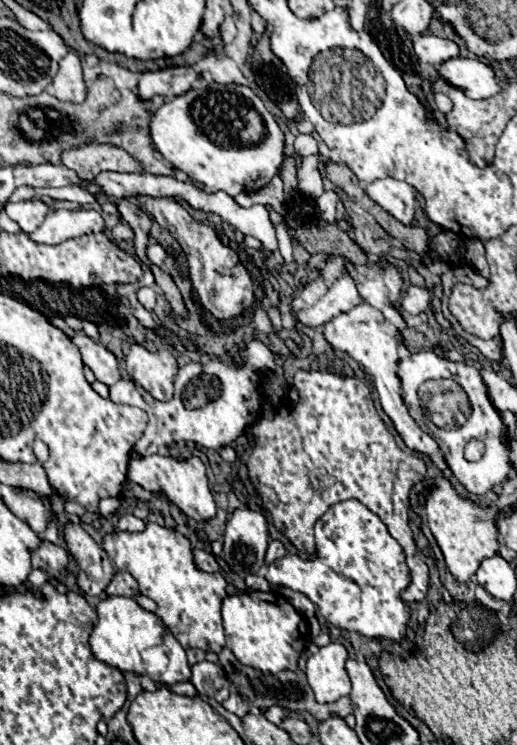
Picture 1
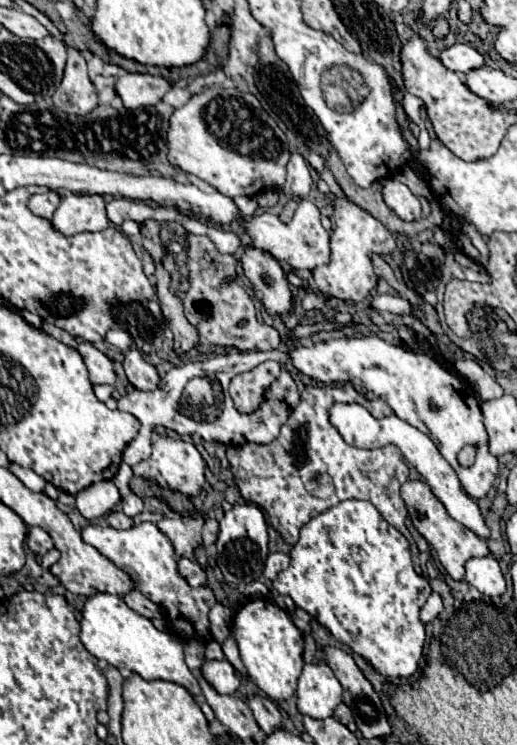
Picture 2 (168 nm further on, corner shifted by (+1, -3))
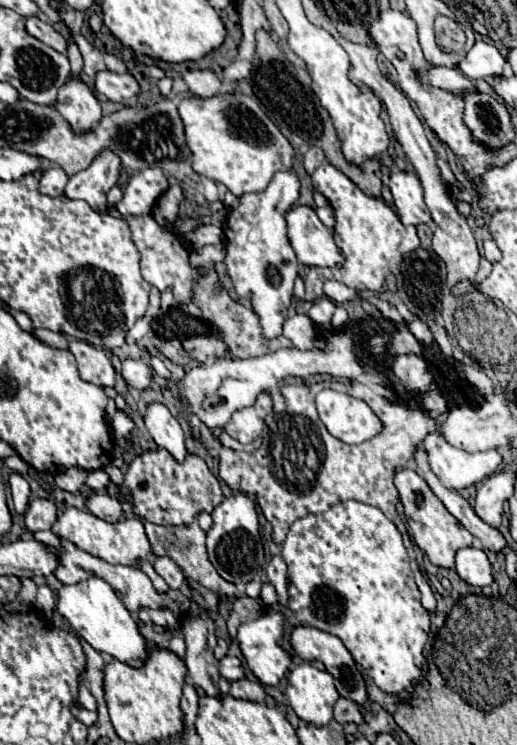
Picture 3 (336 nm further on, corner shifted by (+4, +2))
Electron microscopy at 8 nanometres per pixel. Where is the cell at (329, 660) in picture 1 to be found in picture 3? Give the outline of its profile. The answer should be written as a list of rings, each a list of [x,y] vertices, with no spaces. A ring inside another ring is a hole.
[[[300,663],[288,673],[286,697],[300,719],[324,727],[332,721],[332,709],[340,695],[328,671],[310,663]]]

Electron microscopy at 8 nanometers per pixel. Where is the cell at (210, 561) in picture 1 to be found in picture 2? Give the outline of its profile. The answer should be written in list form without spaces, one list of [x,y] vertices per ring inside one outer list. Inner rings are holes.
[[[179,558],[179,572],[181,576],[191,584],[191,586],[203,586],[207,582],[207,574],[205,570],[189,558]]]

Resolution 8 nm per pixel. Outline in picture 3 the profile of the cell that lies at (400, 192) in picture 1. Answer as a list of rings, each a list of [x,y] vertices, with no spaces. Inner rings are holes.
[[[394,171],[390,175],[390,191],[394,195],[398,217],[404,225],[420,225],[432,221],[424,203],[424,189],[416,173]]]

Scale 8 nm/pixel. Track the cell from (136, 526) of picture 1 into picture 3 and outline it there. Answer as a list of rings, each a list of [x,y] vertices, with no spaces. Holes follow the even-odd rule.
[[[94,493],[86,499],[86,507],[92,515],[96,515],[98,519],[104,519],[104,521],[110,521],[110,523],[116,523],[120,517],[122,517],[122,507],[120,503],[106,495],[106,493]]]

